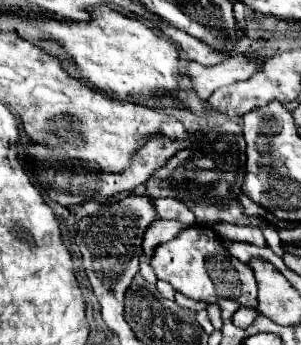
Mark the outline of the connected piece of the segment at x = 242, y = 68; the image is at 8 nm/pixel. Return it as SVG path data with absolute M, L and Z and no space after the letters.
M236 55L234 59L226 59L214 67L204 67L198 63L188 63L186 75L192 77L194 89L200 99L208 99L218 87L248 79L262 63L250 61L244 55Z

